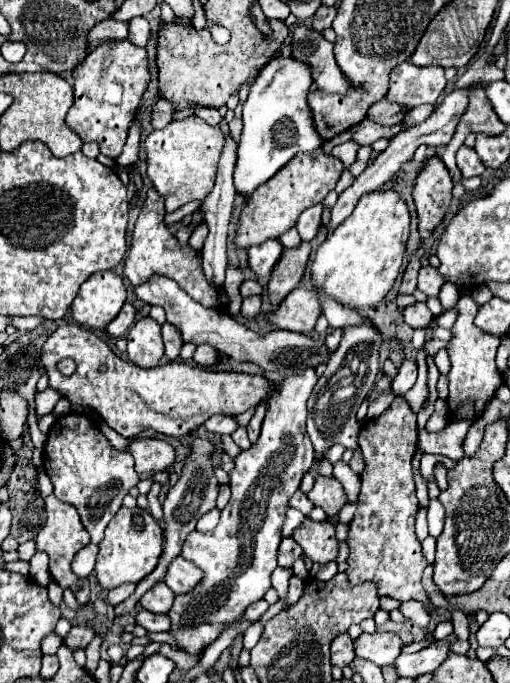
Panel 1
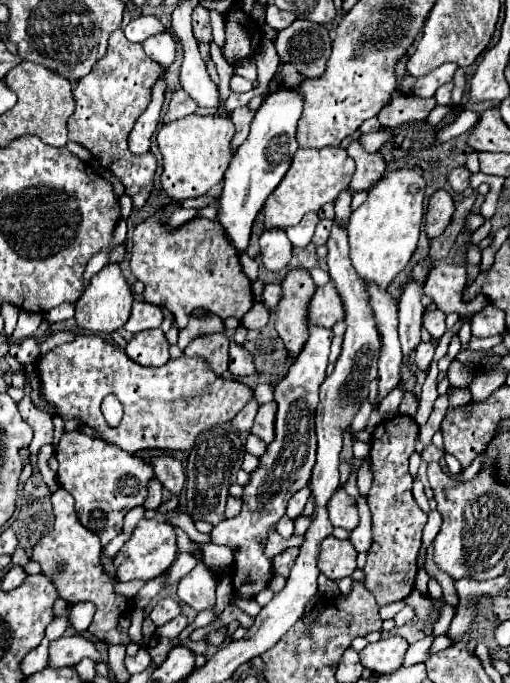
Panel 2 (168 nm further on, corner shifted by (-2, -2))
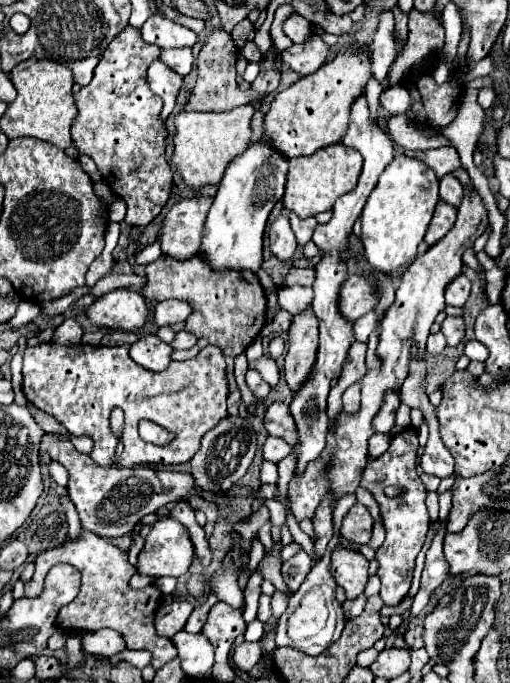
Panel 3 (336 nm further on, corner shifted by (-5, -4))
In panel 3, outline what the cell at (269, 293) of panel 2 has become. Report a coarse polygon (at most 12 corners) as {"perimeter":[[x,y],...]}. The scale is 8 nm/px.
{"perimeter":[[282,286],[278,302],[290,314],[312,304],[312,288]]}

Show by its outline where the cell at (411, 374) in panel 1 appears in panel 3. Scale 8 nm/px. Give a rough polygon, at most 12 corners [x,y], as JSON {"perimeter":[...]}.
{"perimeter":[[442,332],[430,334],[426,352],[438,356],[446,348]]}

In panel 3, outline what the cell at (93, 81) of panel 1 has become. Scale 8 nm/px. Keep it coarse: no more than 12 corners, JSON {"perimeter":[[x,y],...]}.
{"perimeter":[[126,26],[76,94],[72,144],[126,202],[166,204],[160,48]]}

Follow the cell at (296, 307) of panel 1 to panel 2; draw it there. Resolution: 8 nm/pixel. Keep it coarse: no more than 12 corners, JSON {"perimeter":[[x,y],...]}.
{"perimeter":[[335,284],[317,288],[309,322],[331,328],[343,320]]}

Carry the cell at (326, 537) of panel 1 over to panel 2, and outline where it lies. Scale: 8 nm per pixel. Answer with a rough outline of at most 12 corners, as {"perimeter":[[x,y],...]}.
{"perimeter":[[329,536],[321,544],[319,570],[341,580],[357,568],[349,540]]}

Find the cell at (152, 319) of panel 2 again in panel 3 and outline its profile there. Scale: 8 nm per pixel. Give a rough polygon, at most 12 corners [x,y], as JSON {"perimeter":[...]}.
{"perimeter":[[184,300],[156,304],[152,320],[158,328],[184,322],[190,306]]}

